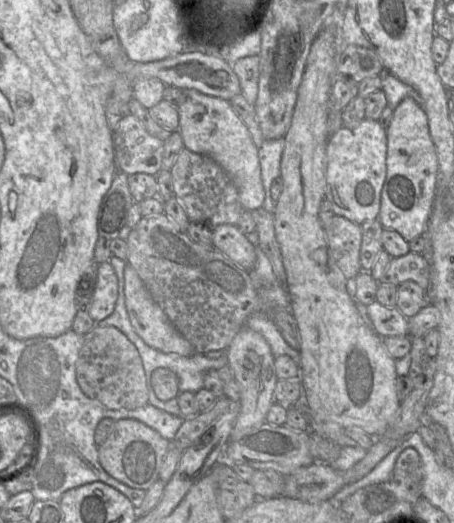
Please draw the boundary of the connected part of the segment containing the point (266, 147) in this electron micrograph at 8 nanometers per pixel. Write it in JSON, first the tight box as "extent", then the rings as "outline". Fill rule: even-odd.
{"extent":[258,138,284,213],"outline":[[[284,138],[264,139],[258,149],[261,178],[265,190],[265,199],[262,207],[273,213],[276,201],[271,198],[270,187],[272,181],[281,176],[280,164],[284,146]]]}

